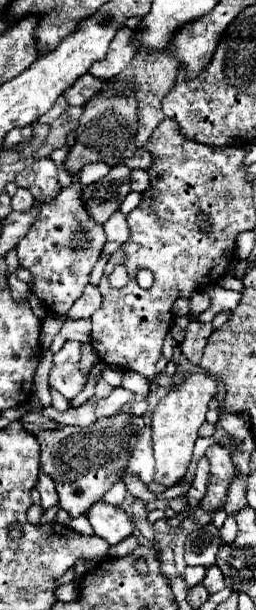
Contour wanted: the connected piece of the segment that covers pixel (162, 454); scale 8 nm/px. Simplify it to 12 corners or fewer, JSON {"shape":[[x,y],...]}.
{"shape":[[191,373],[153,411],[155,483],[187,471],[215,377]]}

